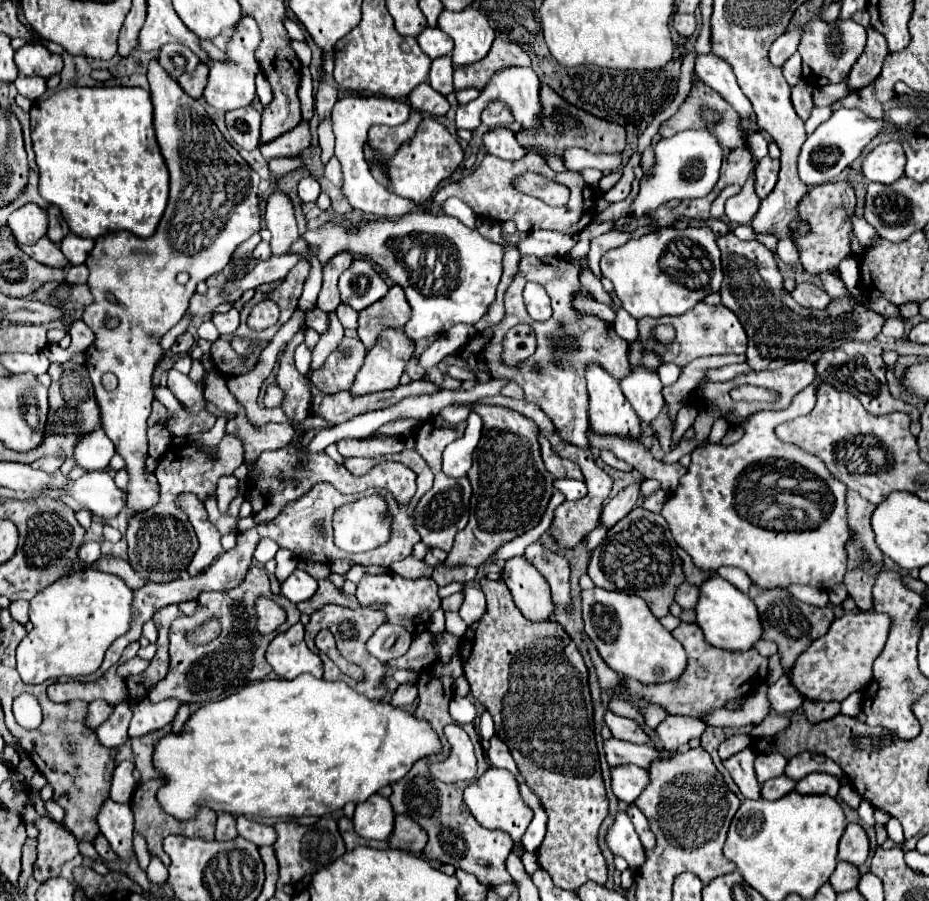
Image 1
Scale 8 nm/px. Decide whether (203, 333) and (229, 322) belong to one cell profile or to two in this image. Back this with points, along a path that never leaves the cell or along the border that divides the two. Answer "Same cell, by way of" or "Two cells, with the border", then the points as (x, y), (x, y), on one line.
Two cells, with the border (211, 319), (212, 322), (214, 322), (214, 324), (216, 325), (216, 328), (218, 328), (218, 332), (220, 332), (222, 336)

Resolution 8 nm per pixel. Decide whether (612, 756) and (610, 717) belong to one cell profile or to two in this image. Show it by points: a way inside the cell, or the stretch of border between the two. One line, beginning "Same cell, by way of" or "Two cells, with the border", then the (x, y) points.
Two cells, with the border (613, 737), (618, 738), (618, 740), (633, 742), (634, 744), (652, 744)

